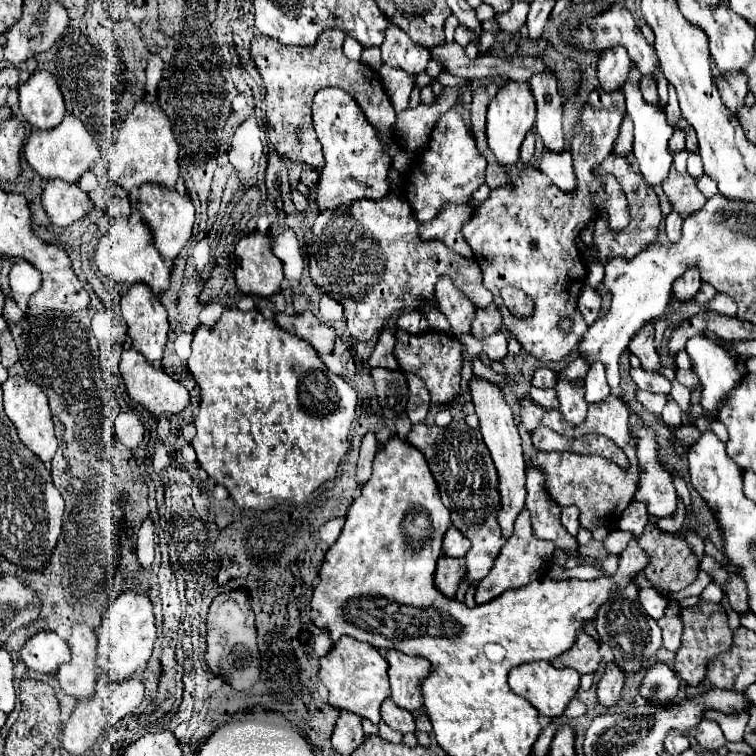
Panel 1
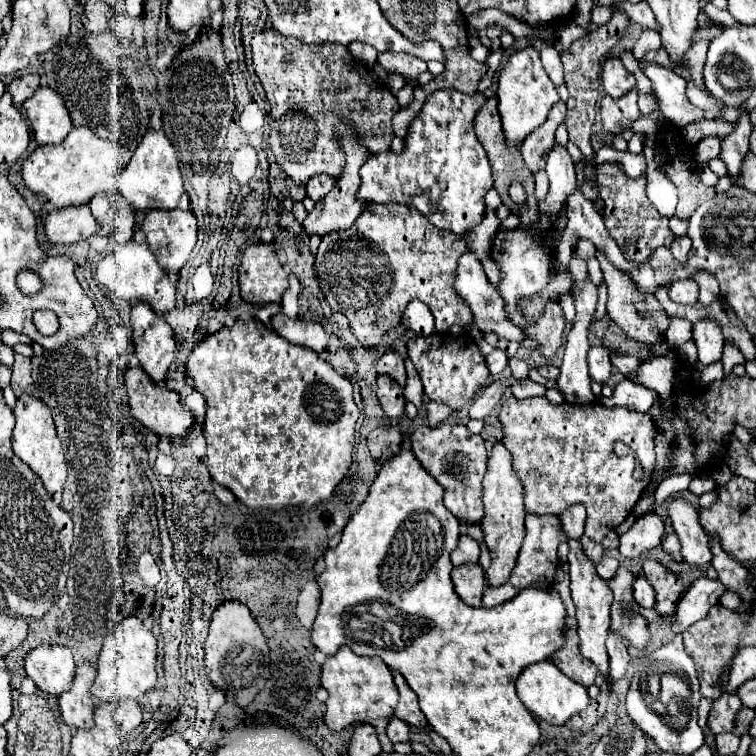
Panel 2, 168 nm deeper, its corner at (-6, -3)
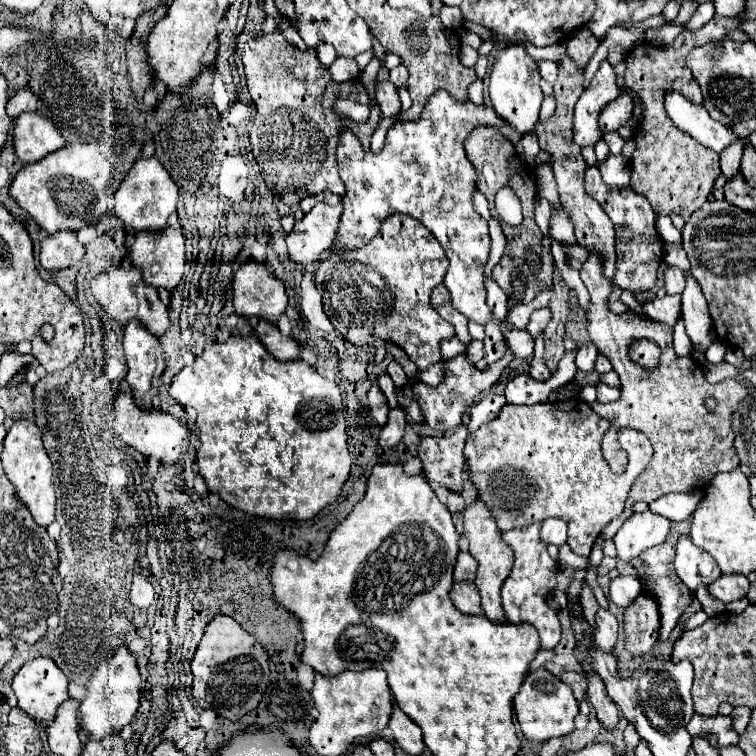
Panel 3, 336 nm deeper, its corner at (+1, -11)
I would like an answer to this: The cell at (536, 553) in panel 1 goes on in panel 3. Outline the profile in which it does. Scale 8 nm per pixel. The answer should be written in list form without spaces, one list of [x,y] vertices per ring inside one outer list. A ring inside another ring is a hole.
[[[536,522],[528,528],[504,532],[502,538],[514,550],[514,566],[502,586],[502,608],[504,608],[506,620],[514,624],[518,622],[534,624],[540,634],[540,644],[542,644],[540,648],[554,648],[560,640],[560,622],[558,622],[558,612],[546,606],[546,598],[556,588],[558,564],[550,558],[546,550],[548,544],[540,540],[540,524]]]

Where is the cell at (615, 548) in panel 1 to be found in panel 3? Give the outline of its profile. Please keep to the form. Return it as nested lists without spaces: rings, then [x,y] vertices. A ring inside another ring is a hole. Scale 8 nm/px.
[[[634,512],[632,518],[624,522],[624,526],[614,536],[618,558],[624,562],[632,562],[640,552],[662,544],[666,534],[670,532],[670,522],[658,514]]]

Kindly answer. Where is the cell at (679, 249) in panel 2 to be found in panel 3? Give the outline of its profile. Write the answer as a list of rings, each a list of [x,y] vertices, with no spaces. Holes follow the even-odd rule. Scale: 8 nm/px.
[[[668,266],[666,272],[664,272],[664,282],[666,282],[666,290],[668,294],[680,294],[686,286],[686,278],[682,274],[680,268],[674,268],[674,266]]]

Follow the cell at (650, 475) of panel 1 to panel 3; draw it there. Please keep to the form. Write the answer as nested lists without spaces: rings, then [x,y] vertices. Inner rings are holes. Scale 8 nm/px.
[[[690,536],[678,538],[674,566],[676,566],[676,574],[690,590],[696,590],[700,584],[708,586],[712,584],[712,580],[716,580],[722,574],[716,560],[712,560],[708,552],[696,548]]]

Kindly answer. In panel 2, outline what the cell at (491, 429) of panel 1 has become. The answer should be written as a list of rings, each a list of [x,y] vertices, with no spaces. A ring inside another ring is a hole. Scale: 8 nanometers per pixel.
[[[495,442],[491,456],[487,460],[487,474],[483,478],[483,508],[485,508],[485,516],[483,516],[481,530],[485,534],[485,542],[491,552],[491,566],[485,572],[485,576],[489,584],[497,588],[499,584],[507,582],[507,576],[511,576],[511,570],[515,568],[515,560],[519,556],[523,536],[525,536],[523,486],[513,472],[511,452],[501,442]]]

